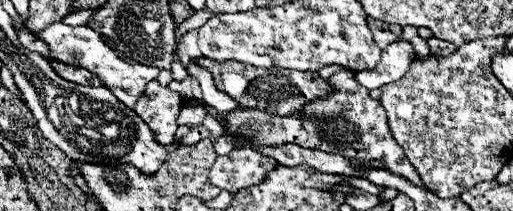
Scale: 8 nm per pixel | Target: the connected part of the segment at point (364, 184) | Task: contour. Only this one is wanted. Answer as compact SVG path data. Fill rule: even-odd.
M343 176L351 186L359 188L365 192L371 193L373 195L379 195L383 190L381 186L376 186L369 180L365 178L351 178L347 176Z

